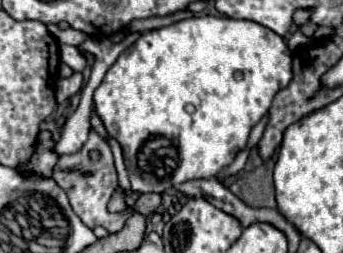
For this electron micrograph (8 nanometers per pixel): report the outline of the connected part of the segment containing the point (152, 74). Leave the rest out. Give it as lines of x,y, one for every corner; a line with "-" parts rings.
193,16
141,34
107,70
93,102
107,132
123,148
131,190
137,194
165,192
193,178
213,178
221,168
229,166
235,154
245,148
251,128
271,108
273,96
291,78
291,50
273,30
251,20

